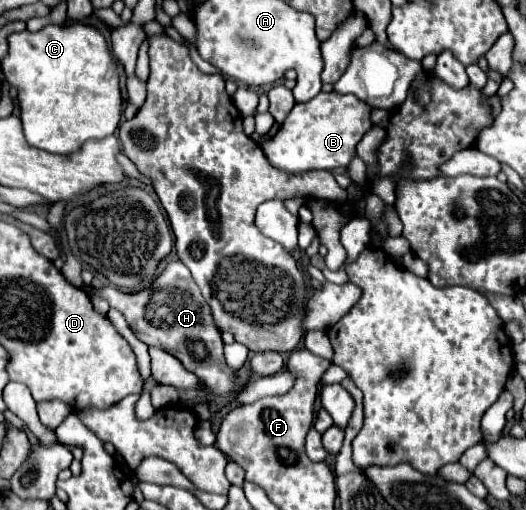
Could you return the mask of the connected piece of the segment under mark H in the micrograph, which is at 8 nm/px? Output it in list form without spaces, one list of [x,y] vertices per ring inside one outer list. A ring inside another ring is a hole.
[[[180,260],[168,262],[154,284],[140,292],[124,294],[114,286],[106,286],[100,290],[100,294],[110,302],[112,308],[120,308],[128,326],[144,344],[158,346],[176,356],[184,368],[194,372],[212,394],[228,396],[234,392],[236,370],[230,368],[224,360],[220,330],[214,324],[210,306],[202,298],[200,288]]]

